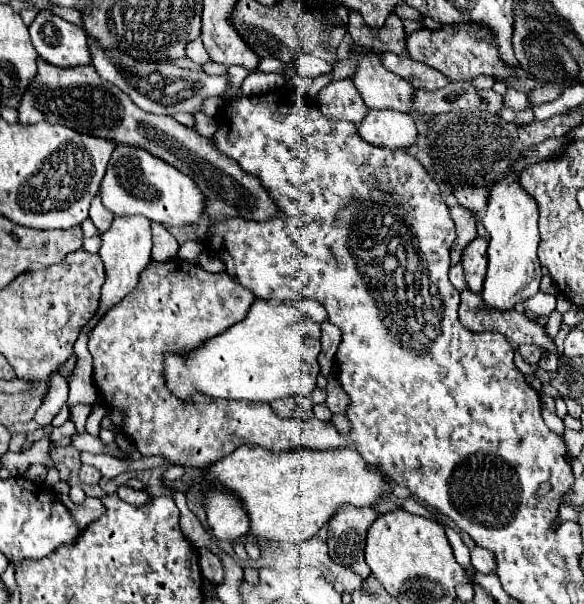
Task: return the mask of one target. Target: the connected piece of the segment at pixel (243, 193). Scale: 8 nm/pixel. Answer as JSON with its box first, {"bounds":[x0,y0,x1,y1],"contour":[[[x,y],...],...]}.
{"bounds":[18,59,276,221],"contour":[[[38,59],[38,77],[24,93],[18,115],[22,125],[36,125],[40,121],[60,123],[78,133],[106,137],[116,145],[134,145],[146,149],[168,165],[182,169],[182,173],[188,173],[188,177],[194,177],[194,183],[202,189],[202,193],[206,193],[206,213],[210,219],[244,217],[252,221],[266,221],[276,213],[276,205],[268,197],[268,191],[262,187],[258,177],[242,171],[234,159],[220,155],[210,139],[200,137],[192,127],[184,127],[172,117],[138,109],[116,85],[102,81],[102,77],[94,73],[92,65],[58,69]]]}

